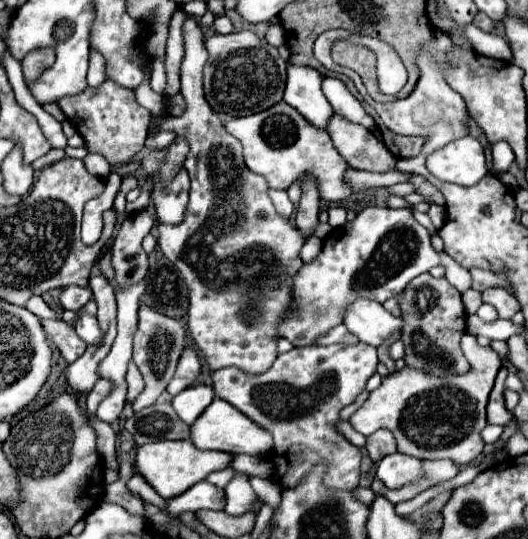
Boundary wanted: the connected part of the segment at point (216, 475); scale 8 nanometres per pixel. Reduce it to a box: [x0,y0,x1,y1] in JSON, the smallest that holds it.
[206,468,236,488]

